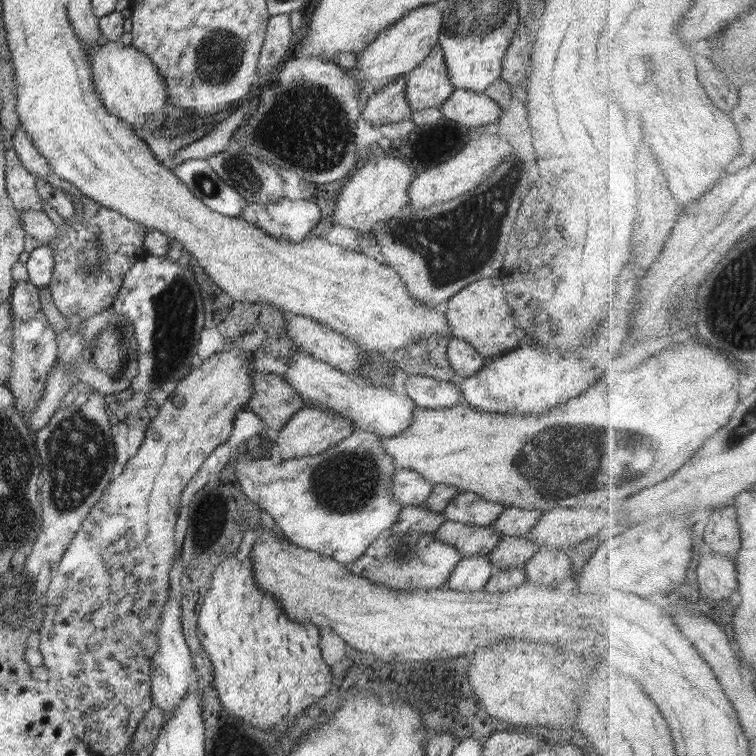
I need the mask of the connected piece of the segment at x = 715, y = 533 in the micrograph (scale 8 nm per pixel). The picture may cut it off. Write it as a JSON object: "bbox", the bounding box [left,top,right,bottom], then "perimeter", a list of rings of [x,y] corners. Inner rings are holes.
{"bbox":[706,508,743,561],"perimeter":[[[726,508],[726,512],[716,512],[710,520],[710,526],[706,528],[708,534],[707,549],[722,554],[736,561],[743,550],[743,528],[740,522],[738,510]]]}

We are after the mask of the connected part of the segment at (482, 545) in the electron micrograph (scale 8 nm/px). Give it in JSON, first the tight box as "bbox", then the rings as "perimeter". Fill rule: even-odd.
{"bbox":[432,520,502,558],"perimeter":[[[447,520],[432,535],[443,544],[458,550],[464,558],[488,556],[501,542],[502,536],[492,527],[481,527]]]}

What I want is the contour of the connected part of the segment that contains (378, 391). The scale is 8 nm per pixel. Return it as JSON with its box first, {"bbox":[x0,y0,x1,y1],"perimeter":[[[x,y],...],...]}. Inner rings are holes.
{"bbox":[282,350,417,437],"perimeter":[[[302,350],[292,352],[287,363],[286,374],[282,374],[282,377],[302,395],[306,407],[336,411],[352,419],[354,430],[374,433],[379,437],[400,436],[412,424],[417,406],[406,394],[398,394],[392,388],[376,387],[358,375],[344,374]]]}

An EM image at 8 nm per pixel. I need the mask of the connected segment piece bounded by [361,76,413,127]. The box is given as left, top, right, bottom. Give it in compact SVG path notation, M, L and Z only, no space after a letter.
M401 76L386 89L365 100L361 116L375 127L386 123L411 120L413 112L406 101L405 91L406 81Z

